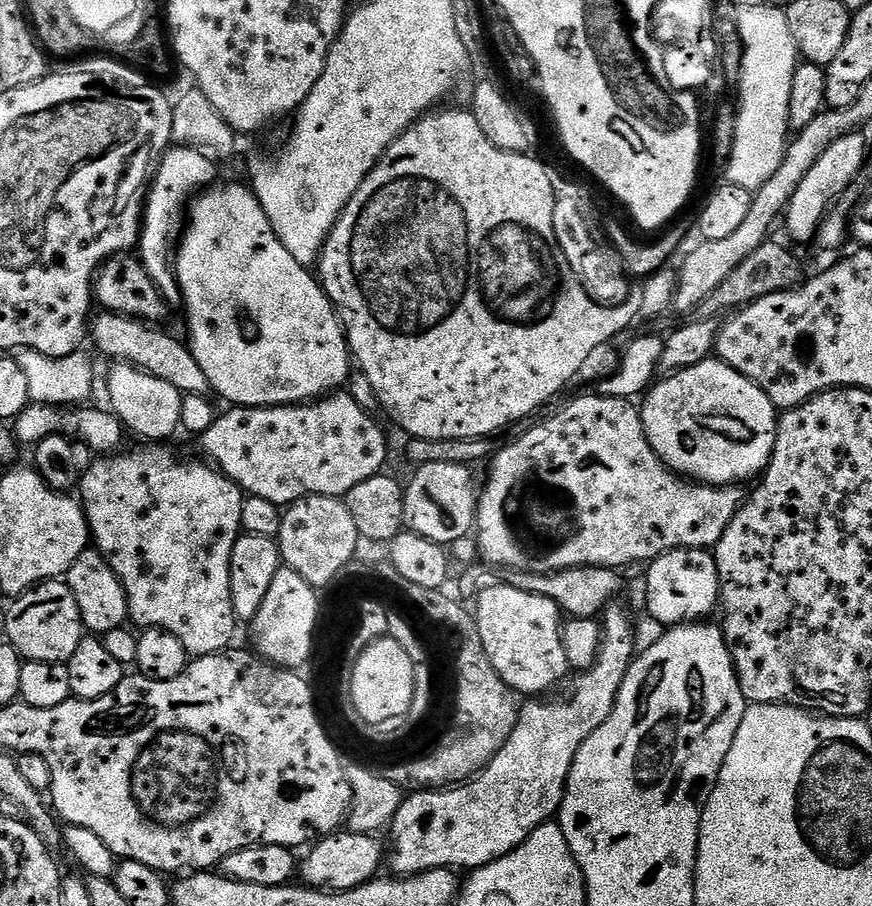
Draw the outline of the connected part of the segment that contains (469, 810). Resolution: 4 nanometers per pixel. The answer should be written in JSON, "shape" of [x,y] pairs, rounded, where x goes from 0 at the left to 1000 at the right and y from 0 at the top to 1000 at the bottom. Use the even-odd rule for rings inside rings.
{"shape":[[[698,669],[690,677],[688,721],[679,735],[662,741],[650,752],[653,755],[647,768],[602,772],[595,778],[596,792],[592,796],[585,815],[552,852],[547,852],[540,861],[517,870],[483,872],[462,880],[455,898],[447,908],[451,932],[450,936],[447,932],[443,940],[444,957],[450,957],[454,967],[477,967],[481,962],[499,958],[552,958],[599,934],[599,929],[603,929],[603,925],[608,925],[608,921],[612,921],[617,912],[630,908],[641,897],[658,837],[667,819],[672,819],[672,815],[677,815],[677,810],[681,810],[681,806],[686,806],[686,801],[690,801],[695,792],[700,792],[706,778],[709,762],[720,743],[720,735],[732,720],[725,684],[718,672],[706,670]]]}

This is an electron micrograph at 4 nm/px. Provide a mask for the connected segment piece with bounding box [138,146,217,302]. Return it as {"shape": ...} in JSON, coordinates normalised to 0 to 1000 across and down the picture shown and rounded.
{"shape":[[[197,161],[178,182],[172,199],[170,215],[165,222],[165,241],[161,244],[161,267],[158,286],[161,292],[172,302],[180,320],[194,333],[208,330],[206,312],[202,309],[200,270],[213,251],[213,231],[218,222],[231,210],[237,210],[249,202],[248,181],[237,167],[228,162]]]}

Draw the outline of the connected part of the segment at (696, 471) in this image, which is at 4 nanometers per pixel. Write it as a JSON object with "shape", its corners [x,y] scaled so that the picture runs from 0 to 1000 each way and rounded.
{"shape":[[[813,395],[800,401],[798,404],[789,405],[784,409],[769,412],[759,422],[753,421],[740,436],[735,445],[735,459],[737,461],[737,474],[741,475],[742,487],[747,494],[755,501],[757,508],[761,509],[767,517],[776,524],[786,528],[792,528],[795,531],[804,534],[814,534],[818,536],[849,536],[854,532],[852,530],[866,531],[875,522],[883,509],[885,509],[885,498],[890,491],[890,470],[892,467],[892,451],[885,447],[883,439],[872,427],[860,417],[846,413],[837,404],[833,404],[825,395]]]}

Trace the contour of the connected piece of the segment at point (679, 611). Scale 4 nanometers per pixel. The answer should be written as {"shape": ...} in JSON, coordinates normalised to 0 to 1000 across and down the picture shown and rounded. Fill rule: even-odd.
{"shape":[[[779,605],[747,619],[743,627],[743,675],[760,691],[806,685],[826,667],[820,613],[806,605]]]}

